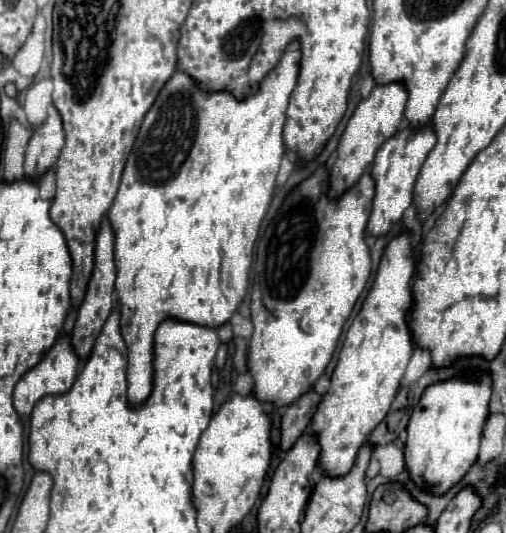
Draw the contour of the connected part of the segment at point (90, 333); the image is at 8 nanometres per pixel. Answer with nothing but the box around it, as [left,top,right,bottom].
[73,217,115,359]

